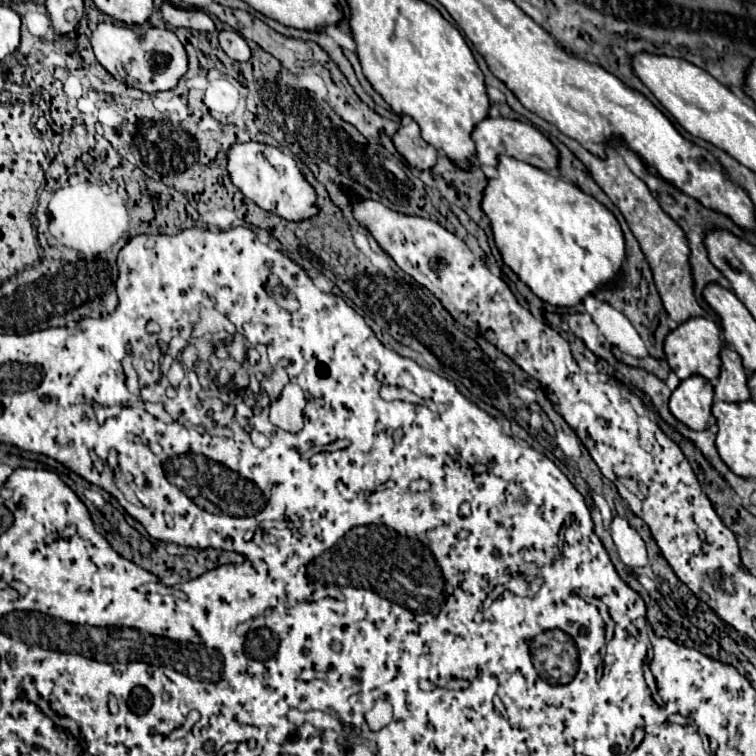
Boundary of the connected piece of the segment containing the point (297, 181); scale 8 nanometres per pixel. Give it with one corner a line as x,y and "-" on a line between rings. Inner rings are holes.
258,141
232,143
228,149
226,169
234,187
272,215
278,215
286,221
306,221
320,213
316,189
308,183
306,175
296,165
296,159
282,153
278,147

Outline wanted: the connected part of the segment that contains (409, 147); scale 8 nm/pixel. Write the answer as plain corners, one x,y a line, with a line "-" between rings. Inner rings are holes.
408,119
394,135
394,147
416,169
432,169
436,165
438,151
420,137
420,127
416,121

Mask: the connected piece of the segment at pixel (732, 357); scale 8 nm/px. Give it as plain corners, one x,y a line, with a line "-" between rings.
724,345
722,349
722,371
718,375
718,385
714,385
714,393
718,401
728,403
740,403
750,399
748,375
742,365
742,359
728,345

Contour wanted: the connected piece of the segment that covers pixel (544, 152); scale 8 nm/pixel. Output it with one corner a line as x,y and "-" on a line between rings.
504,117
498,119
484,119
480,125
476,125
476,129
472,131
472,139
476,143
476,160
475,163
480,165
487,178
496,178
498,167
498,157
500,155
510,155
514,159
526,161
542,171
558,171
560,165
560,151
552,145
550,139
546,139
536,127
532,127
530,123
522,123
522,121
510,121

